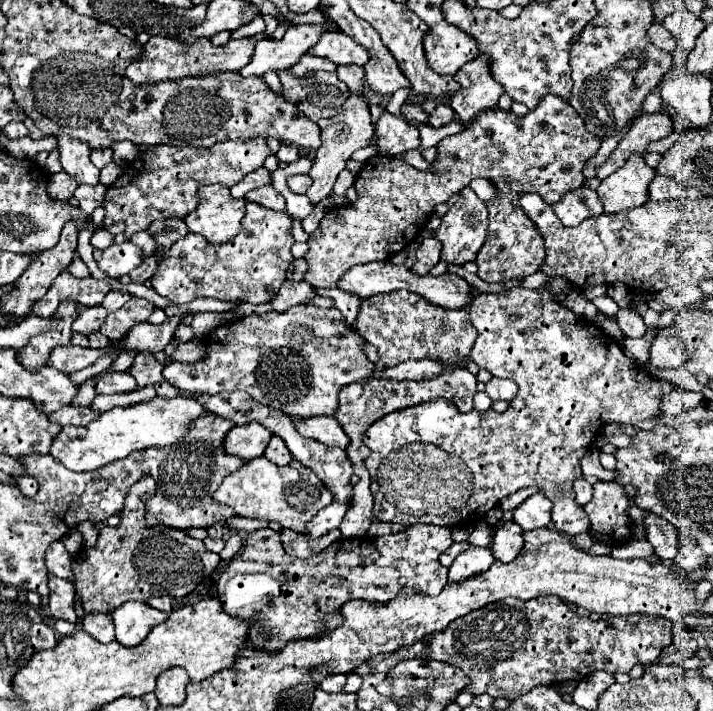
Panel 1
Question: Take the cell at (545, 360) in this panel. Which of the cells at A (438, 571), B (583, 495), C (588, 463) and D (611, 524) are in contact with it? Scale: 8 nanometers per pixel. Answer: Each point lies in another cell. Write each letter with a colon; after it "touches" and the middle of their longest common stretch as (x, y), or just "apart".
A: touches (429, 523)
B: touches (574, 491)
C: touches (581, 458)
D: touches (588, 517)

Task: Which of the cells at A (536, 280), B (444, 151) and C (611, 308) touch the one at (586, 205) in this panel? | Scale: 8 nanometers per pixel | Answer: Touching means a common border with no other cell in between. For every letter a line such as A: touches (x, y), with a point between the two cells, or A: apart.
A: apart
B: touches (567, 192)
C: apart

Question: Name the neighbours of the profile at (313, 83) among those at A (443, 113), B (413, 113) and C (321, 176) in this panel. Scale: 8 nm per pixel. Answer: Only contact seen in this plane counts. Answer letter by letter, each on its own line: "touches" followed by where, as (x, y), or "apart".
A: apart
B: apart
C: touches (338, 111)

